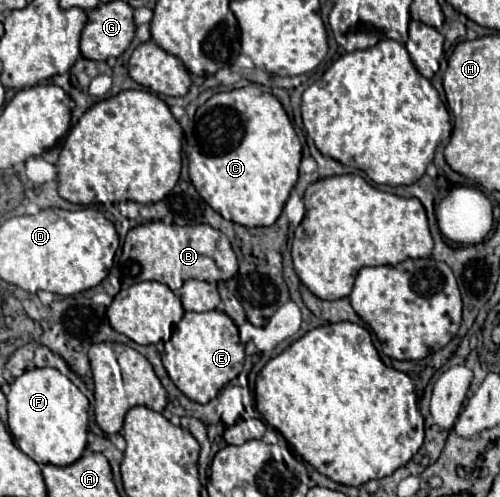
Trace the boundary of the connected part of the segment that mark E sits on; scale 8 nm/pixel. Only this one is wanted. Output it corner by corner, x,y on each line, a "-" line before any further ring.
219,310
185,312
179,328
174,327
170,340
165,345
159,342
156,348
162,354
163,366
175,386
199,404
213,400
227,382
237,378
245,360
245,346
239,340
237,326
225,312

